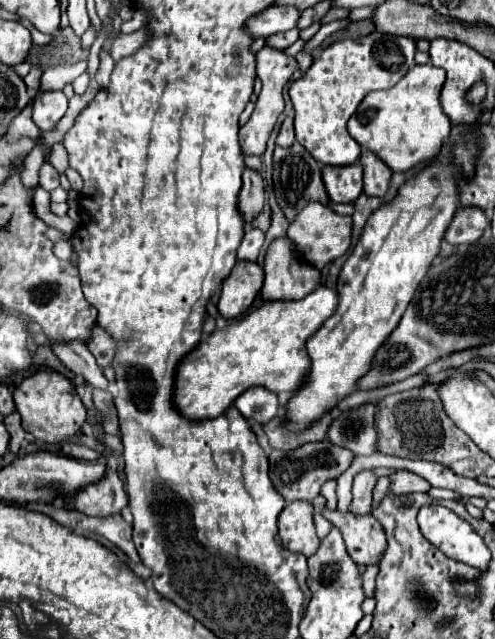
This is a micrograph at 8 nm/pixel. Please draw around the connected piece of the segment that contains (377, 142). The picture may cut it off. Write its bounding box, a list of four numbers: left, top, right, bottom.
[347,63,451,173]

